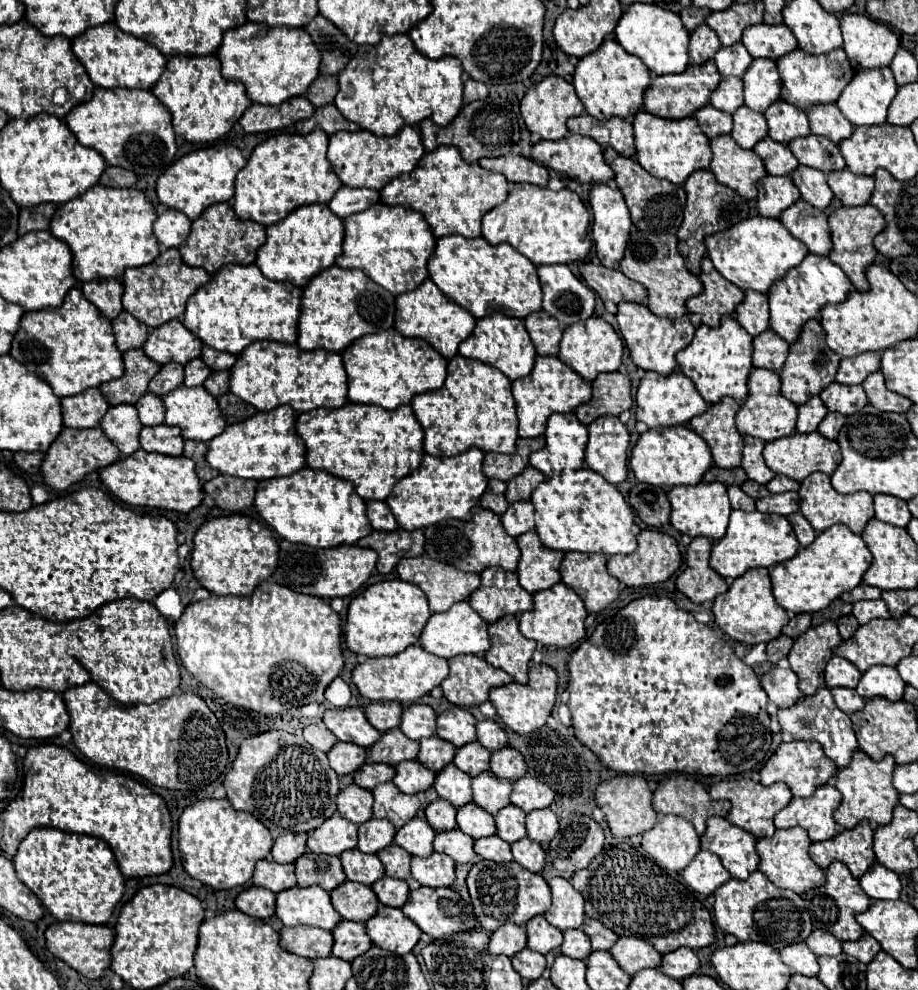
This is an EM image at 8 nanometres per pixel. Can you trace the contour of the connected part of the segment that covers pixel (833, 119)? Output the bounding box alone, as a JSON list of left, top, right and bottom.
[807,103,853,143]

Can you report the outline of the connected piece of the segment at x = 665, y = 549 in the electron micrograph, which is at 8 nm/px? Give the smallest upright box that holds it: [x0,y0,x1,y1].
[607,529,681,587]

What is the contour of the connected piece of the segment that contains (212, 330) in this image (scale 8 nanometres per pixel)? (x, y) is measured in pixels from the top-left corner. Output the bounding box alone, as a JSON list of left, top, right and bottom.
[185,263,301,355]

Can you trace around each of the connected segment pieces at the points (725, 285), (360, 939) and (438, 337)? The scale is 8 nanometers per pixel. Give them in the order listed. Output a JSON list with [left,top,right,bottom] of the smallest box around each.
[[687,257,743,327],[333,921,373,961],[395,279,475,359]]

